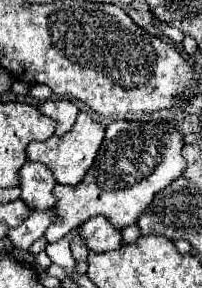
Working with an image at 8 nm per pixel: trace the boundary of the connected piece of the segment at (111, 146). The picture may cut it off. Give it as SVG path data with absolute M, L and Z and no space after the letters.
M117 119L113 123L109 123L103 145L97 153L97 159L93 161L93 167L87 171L85 179L77 185L57 185L53 193L57 193L57 211L61 211L61 223L53 223L53 227L49 227L45 231L45 237L49 243L55 243L57 239L61 239L63 235L67 235L73 227L83 225L87 219L95 217L95 215L105 215L113 225L117 227L127 227L133 225L139 215L151 205L153 197L163 191L165 187L169 187L177 177L183 175L185 171L185 159L181 155L183 151L183 133L177 121L125 121L125 119Z

